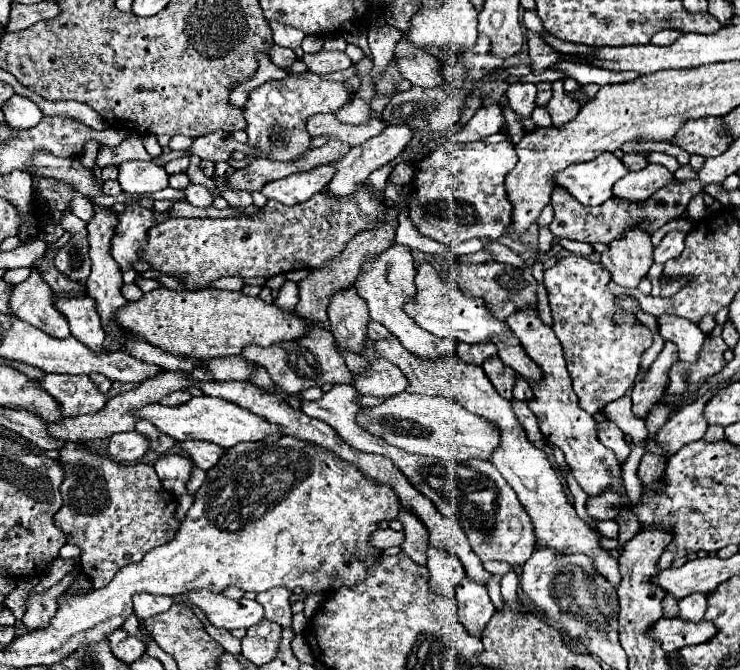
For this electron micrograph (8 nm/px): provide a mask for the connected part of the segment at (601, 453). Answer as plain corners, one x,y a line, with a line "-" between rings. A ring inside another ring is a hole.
523,309
523,311
515,313
515,315
511,315
507,319
507,325
519,337
519,341
521,341
523,349
527,351
527,355
543,371
543,381
531,383
533,401
529,401
529,409
535,413
535,417
539,421
543,437
549,439
553,445
557,445
563,451
565,461
571,467
577,483
581,485
581,489
589,497
595,497
595,495
603,493
609,487
615,487
617,493
621,495
621,503
625,507
629,497
627,497
625,483
623,483
621,463
615,457
615,453
611,453
611,449
601,445
601,441
597,437
597,421
595,421
595,417
591,413
579,409
579,401
577,401
575,391
571,387
571,377
567,373
565,359
563,359
563,349
561,349
561,343
559,343
557,335
553,333
553,329
549,329
549,327
545,327
541,323
541,319
537,317
535,309

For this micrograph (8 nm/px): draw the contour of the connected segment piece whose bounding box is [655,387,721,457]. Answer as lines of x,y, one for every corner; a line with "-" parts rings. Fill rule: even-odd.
721,387
707,391
695,403
683,407
679,413
675,413
661,427
661,431
655,435
655,445
665,451
665,457
675,455
683,445
687,445
691,441
697,441
697,439
701,439
705,435
707,421
703,419
703,407
719,389

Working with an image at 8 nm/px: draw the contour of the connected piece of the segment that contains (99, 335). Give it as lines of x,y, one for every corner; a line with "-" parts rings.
87,293
79,295
79,297
71,297
71,295
59,297
57,295
55,305
67,317
69,329
75,339
79,339
83,345
87,345
95,353
107,351
103,347
105,331
99,323
99,315
95,311
95,301
91,301
91,297

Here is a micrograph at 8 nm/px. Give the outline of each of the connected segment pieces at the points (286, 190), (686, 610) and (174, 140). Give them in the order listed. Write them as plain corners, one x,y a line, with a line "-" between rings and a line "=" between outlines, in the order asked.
319,165
311,171
293,173
291,177
283,177
267,183
263,187
263,195
283,205
295,205
295,203
307,201
313,193
325,189
333,175
335,175
333,165
=
701,593
679,599
679,619
683,621
701,621
707,611
707,599
=
175,135
171,138
168,146
174,151
187,150
192,145
194,140
195,139
185,135

